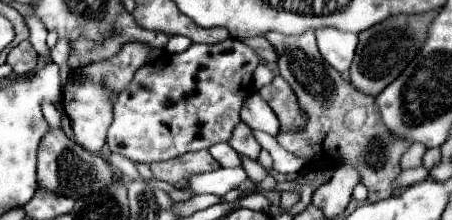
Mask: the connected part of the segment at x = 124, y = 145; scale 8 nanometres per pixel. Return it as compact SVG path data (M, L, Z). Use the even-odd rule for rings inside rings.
M227 39L227 41L217 43L217 45L191 45L187 51L183 51L183 53L179 53L179 55L169 55L169 53L165 53L165 55L161 55L157 61L143 65L139 71L135 71L131 83L117 95L117 101L115 101L115 119L113 119L113 123L111 123L109 131L107 131L107 145L109 145L109 149L115 151L115 153L121 153L121 155L125 155L125 157L129 157L133 163L147 163L147 165L151 165L151 163L155 163L155 161L169 161L169 159L179 157L179 155L183 155L183 153L209 149L209 147L215 145L215 143L229 141L229 137L231 137L231 133L233 133L233 127L241 121L241 119L239 119L241 105L243 105L243 101L247 99L247 95L251 95L251 93L245 93L245 91L251 87L253 71L255 71L255 67L257 67L259 63L261 63L261 59L259 59L259 55L257 55L251 47L247 47L247 45L245 45L243 41L239 41L239 39Z

